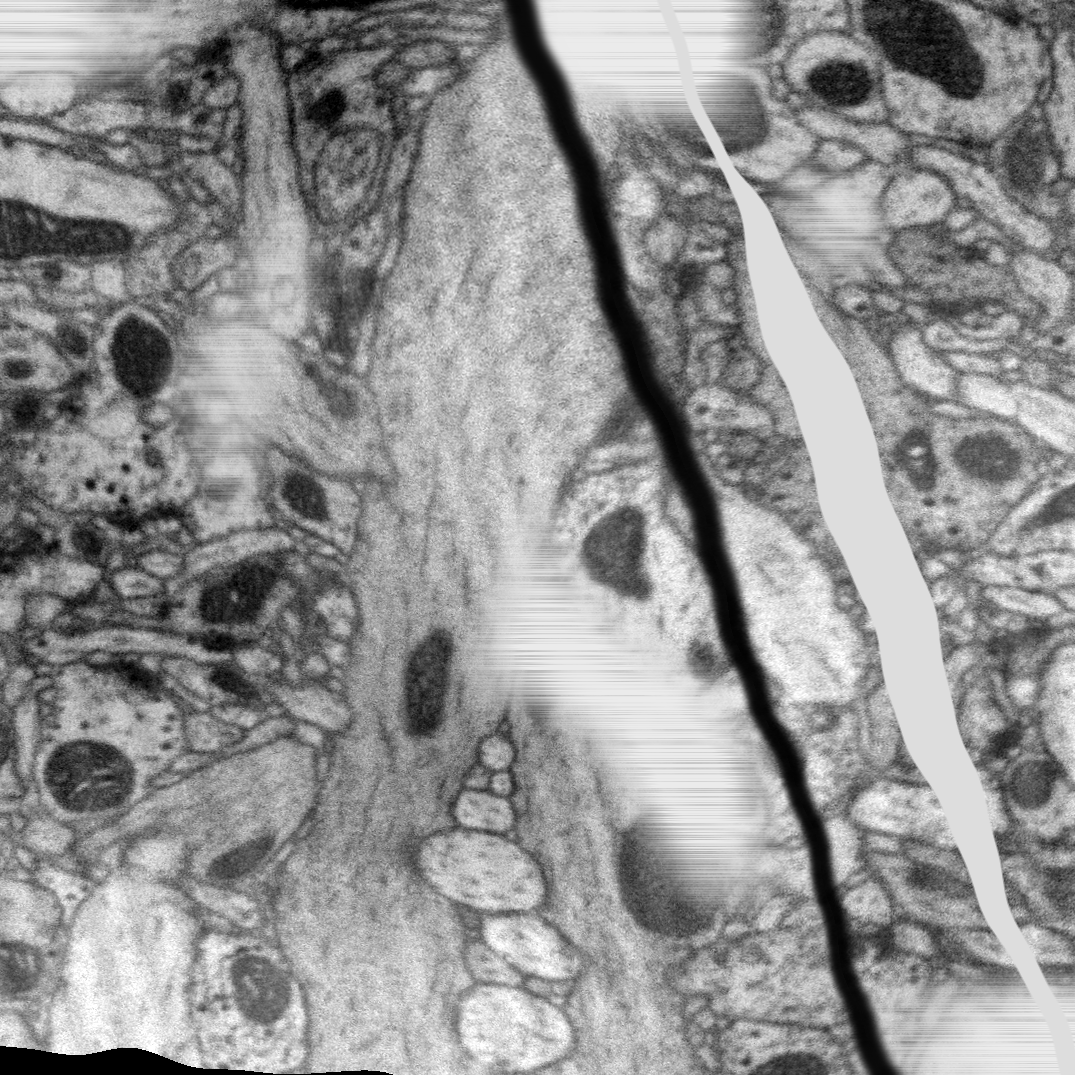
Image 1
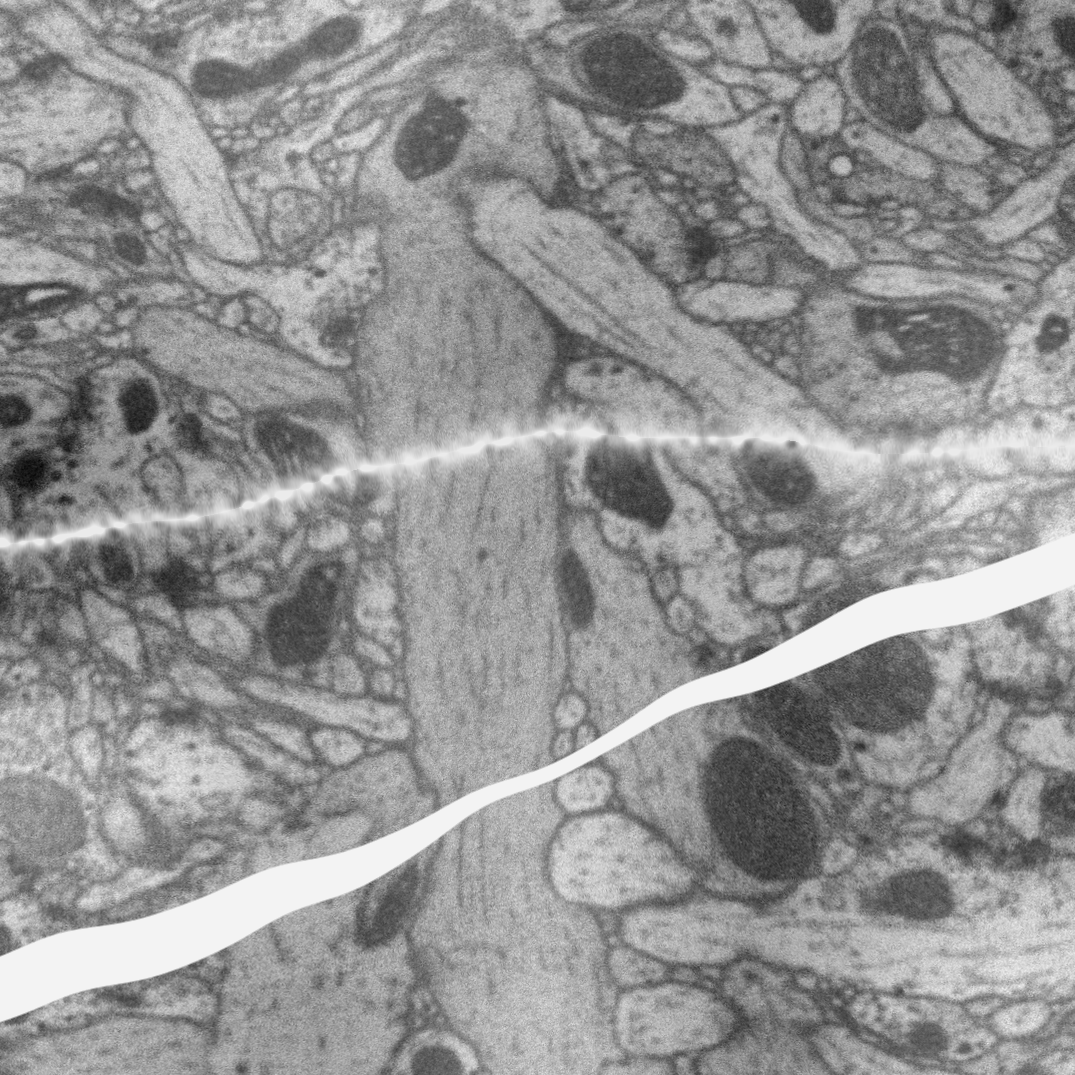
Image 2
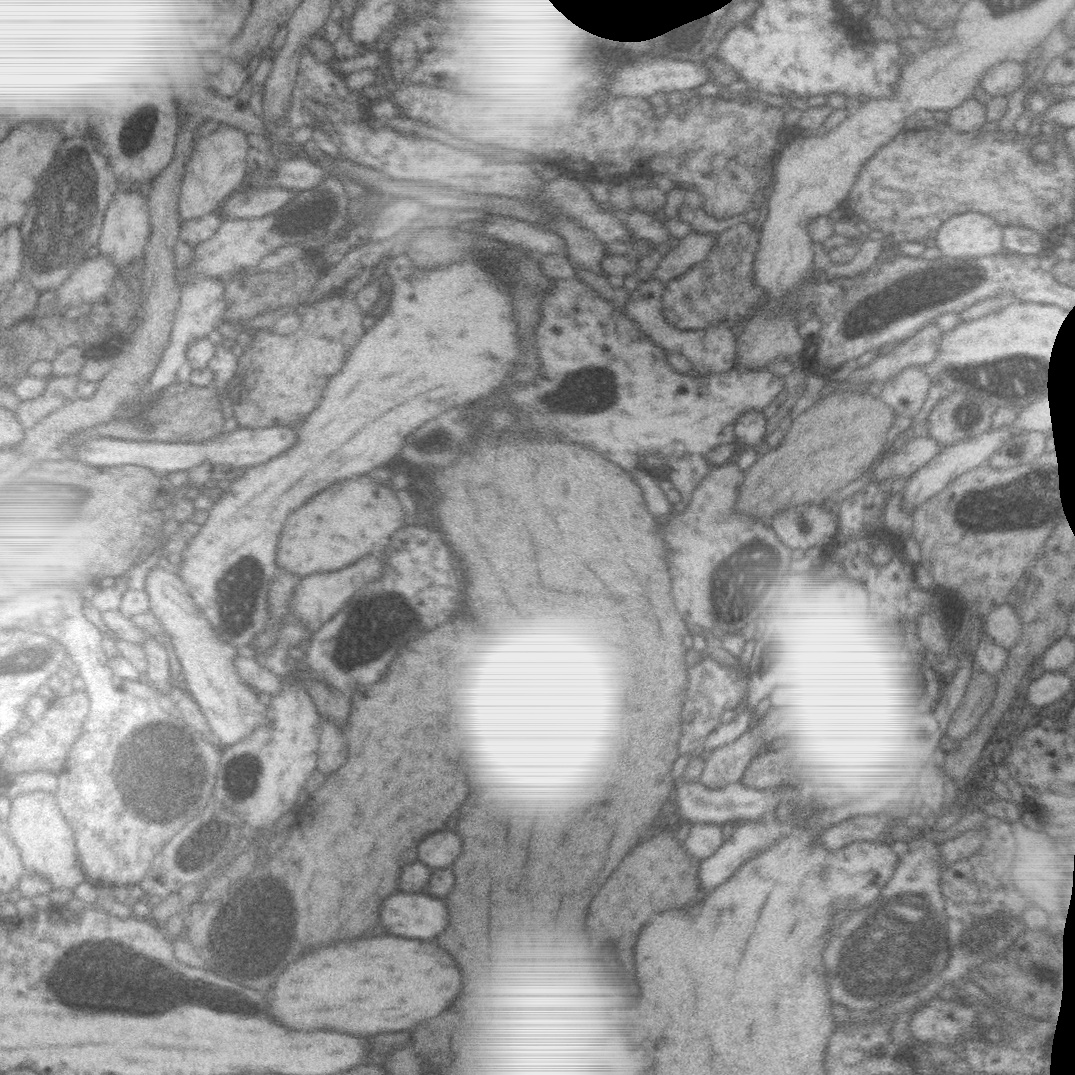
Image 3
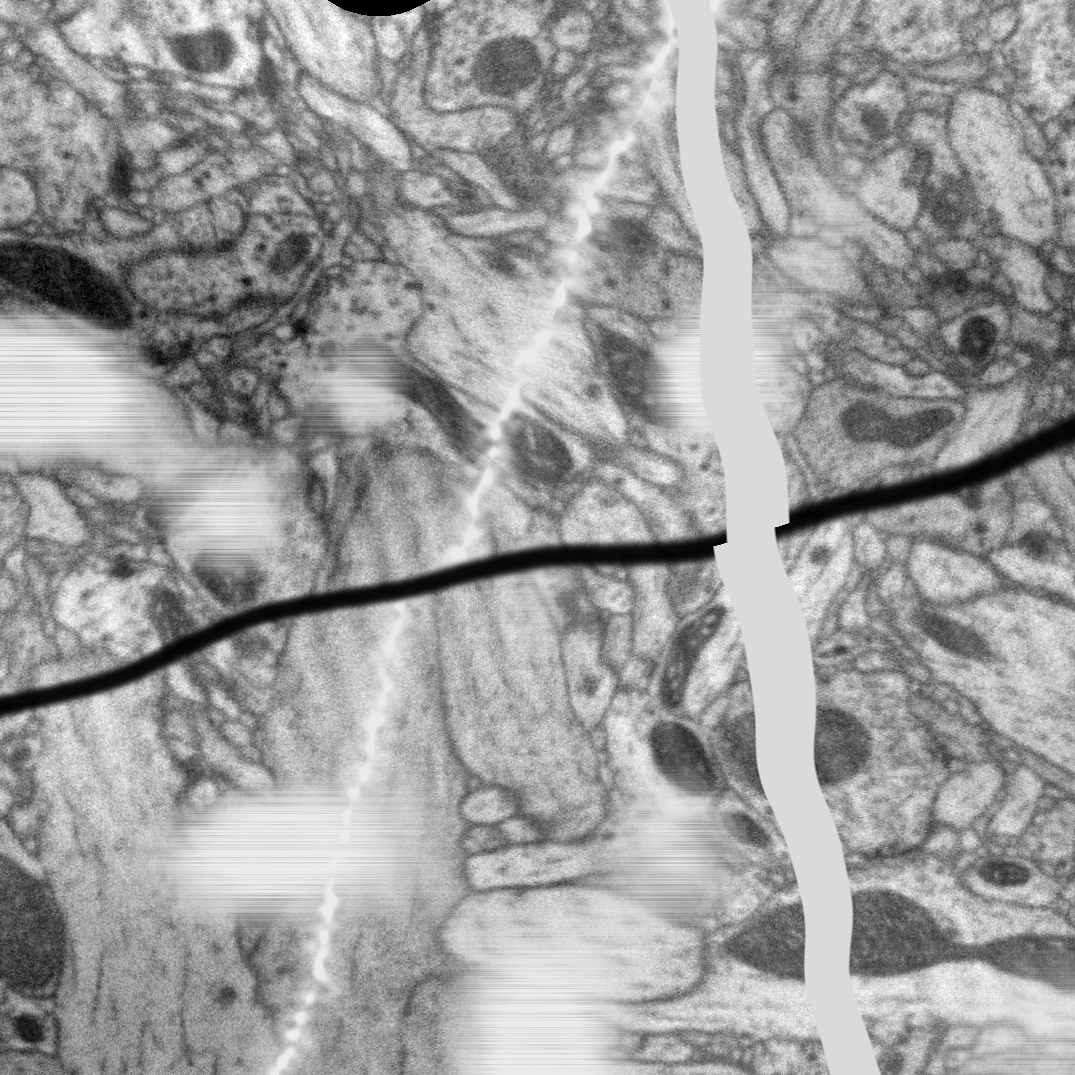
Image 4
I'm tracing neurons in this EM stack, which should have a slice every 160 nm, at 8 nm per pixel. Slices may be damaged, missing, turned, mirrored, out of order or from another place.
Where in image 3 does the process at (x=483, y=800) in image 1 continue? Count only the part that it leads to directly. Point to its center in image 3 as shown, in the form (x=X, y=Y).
(x=422, y=916)

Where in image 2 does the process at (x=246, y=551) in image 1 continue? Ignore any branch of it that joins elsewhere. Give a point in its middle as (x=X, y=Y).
(x=337, y=531)

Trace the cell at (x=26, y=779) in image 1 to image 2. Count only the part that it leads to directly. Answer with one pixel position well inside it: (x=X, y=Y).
(x=86, y=743)

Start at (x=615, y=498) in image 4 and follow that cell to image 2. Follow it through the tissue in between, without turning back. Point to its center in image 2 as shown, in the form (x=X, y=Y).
(x=644, y=410)

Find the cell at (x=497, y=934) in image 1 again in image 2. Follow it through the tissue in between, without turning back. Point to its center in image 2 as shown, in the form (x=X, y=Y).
(x=943, y=918)

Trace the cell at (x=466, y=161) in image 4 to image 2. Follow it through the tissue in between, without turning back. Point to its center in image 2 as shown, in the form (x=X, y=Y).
(x=595, y=162)

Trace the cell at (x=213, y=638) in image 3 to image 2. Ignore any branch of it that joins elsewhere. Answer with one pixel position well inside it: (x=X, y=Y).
(x=771, y=575)

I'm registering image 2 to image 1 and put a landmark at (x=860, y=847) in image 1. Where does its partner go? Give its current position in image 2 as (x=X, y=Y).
(x=992, y=777)

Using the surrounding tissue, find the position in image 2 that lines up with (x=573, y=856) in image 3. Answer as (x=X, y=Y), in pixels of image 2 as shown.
(x=466, y=740)

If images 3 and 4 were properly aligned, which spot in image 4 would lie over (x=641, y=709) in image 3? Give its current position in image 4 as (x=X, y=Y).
(x=321, y=691)

